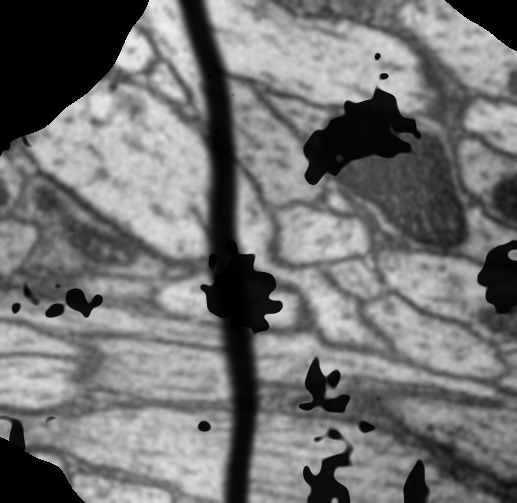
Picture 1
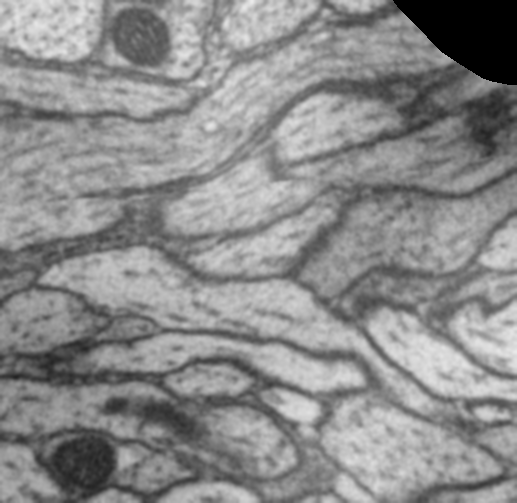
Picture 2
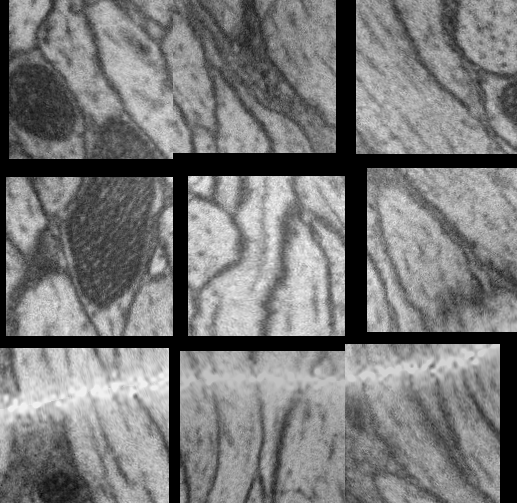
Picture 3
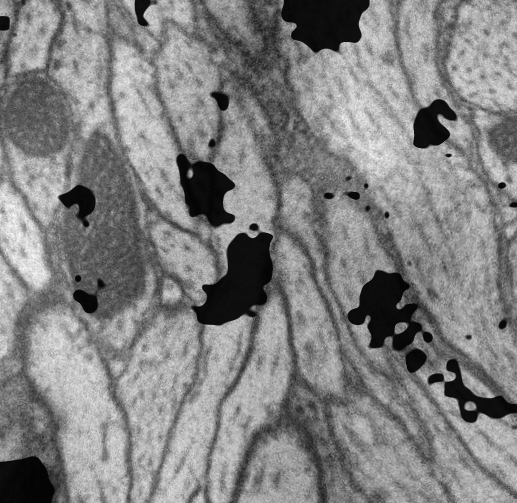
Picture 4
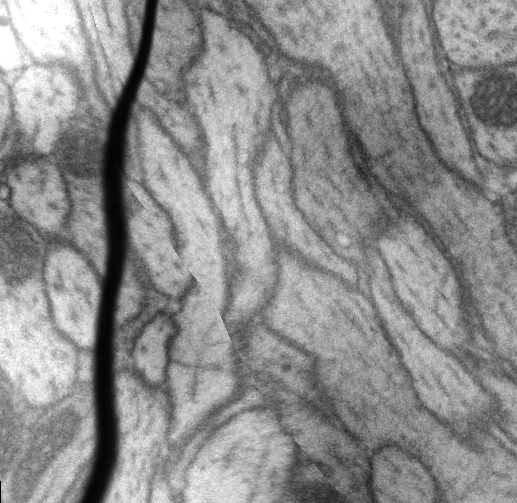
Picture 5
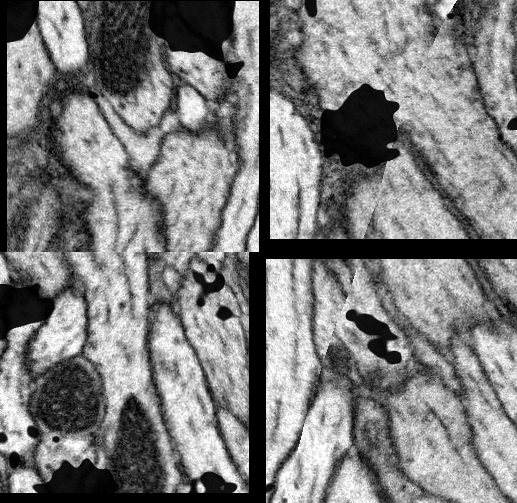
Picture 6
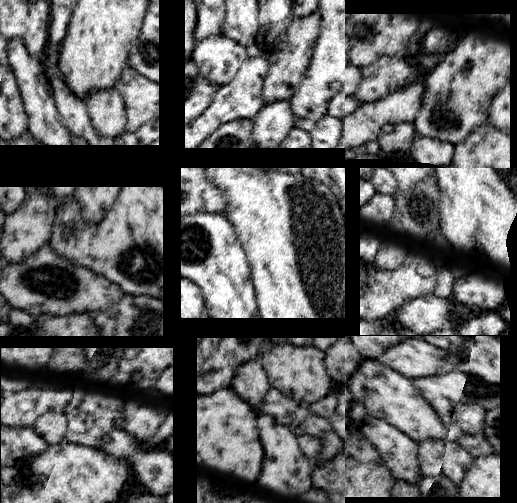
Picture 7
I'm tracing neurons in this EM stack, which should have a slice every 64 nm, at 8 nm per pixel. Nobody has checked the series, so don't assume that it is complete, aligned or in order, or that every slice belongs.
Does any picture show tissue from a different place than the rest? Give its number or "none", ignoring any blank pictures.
7

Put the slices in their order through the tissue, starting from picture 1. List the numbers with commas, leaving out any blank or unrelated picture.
1, 3, 4, 6, 2, 5

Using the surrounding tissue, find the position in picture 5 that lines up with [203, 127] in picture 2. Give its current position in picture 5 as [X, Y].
[427, 166]

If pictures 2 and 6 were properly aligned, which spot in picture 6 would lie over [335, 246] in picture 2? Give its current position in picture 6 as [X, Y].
[371, 360]

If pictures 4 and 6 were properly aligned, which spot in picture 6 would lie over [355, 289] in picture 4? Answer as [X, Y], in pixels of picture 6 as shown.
[430, 305]

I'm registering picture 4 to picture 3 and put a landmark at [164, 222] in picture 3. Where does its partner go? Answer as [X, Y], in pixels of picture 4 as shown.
[161, 242]

